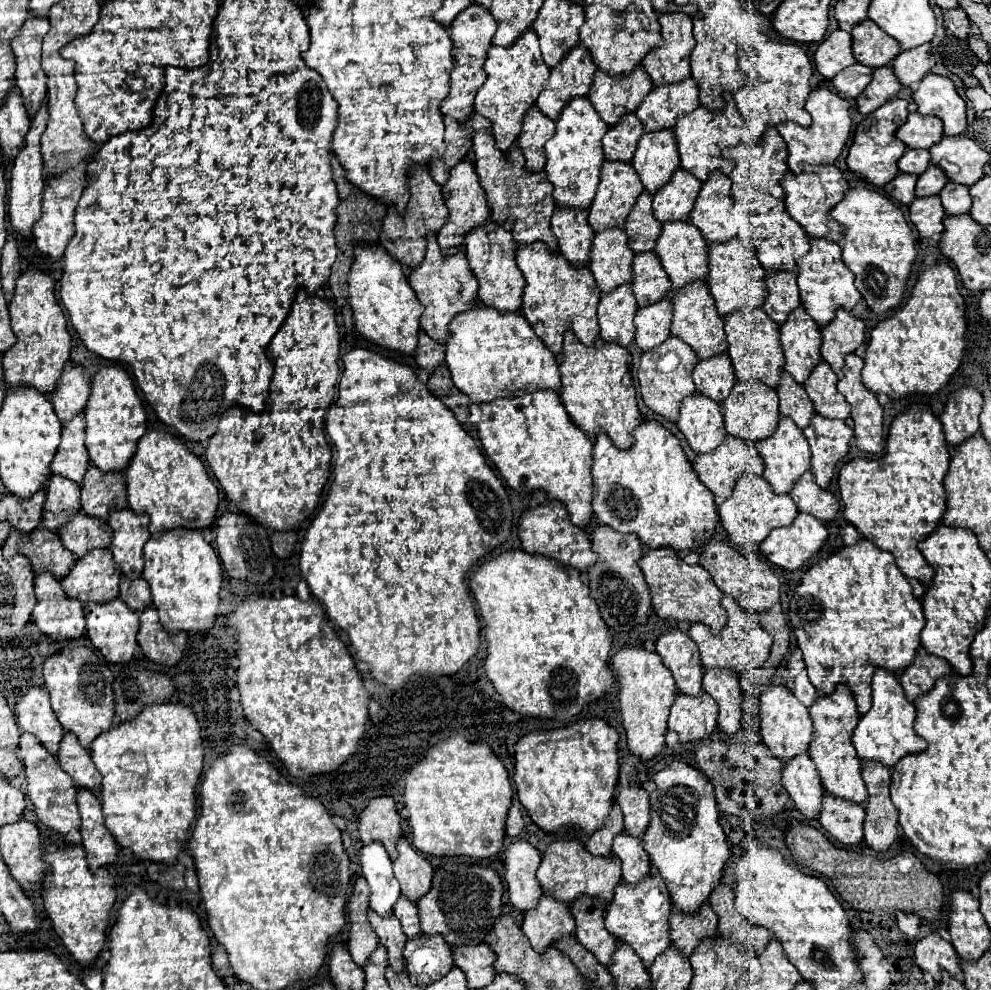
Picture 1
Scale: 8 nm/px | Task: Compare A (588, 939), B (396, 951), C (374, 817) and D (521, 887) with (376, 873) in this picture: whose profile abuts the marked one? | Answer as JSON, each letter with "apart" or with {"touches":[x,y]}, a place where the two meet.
{"A":"apart","B":{"touches":[380,914]},"C":{"touches":[382,846]},"D":"apart"}

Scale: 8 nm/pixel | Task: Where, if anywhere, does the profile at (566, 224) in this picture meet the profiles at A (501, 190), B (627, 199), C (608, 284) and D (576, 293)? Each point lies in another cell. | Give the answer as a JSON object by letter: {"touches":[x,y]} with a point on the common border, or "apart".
{"A":{"touches":[552,230]},"B":{"touches":[588,222]},"C":{"touches":[590,248]},"D":{"touches":[570,261]}}

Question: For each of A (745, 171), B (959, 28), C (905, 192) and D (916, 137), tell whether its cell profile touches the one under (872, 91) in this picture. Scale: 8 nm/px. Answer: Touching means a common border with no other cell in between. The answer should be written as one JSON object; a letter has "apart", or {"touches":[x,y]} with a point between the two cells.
{"A":"apart","B":"apart","C":"apart","D":"apart"}

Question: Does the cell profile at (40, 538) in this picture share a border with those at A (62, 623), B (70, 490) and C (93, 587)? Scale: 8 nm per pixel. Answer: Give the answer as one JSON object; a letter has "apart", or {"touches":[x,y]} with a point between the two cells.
{"A":{"touches":[50,574]},"B":{"touches":[49,530]},"C":{"touches":[70,571]}}

